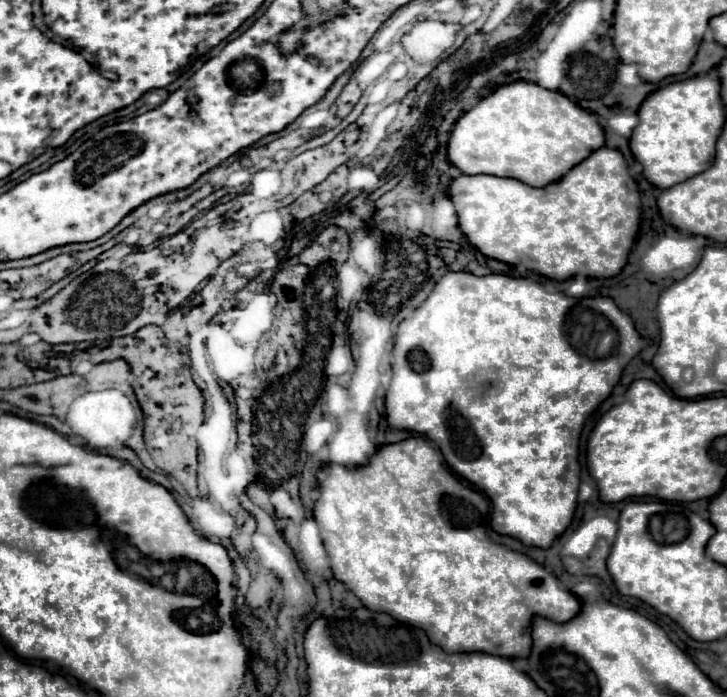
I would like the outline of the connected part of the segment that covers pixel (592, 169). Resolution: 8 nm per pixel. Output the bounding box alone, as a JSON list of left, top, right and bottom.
[448,146,640,280]

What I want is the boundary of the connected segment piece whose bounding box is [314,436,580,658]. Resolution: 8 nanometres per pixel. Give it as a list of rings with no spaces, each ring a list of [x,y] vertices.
[[[412,436],[412,438],[406,438],[406,440],[396,442],[396,444],[384,444],[384,446],[378,446],[374,456],[370,456],[370,460],[364,466],[346,468],[340,464],[326,464],[322,468],[322,472],[324,472],[324,480],[318,482],[320,498],[314,502],[314,520],[320,528],[324,548],[328,552],[328,556],[332,556],[330,564],[332,564],[334,578],[340,580],[342,584],[346,584],[346,588],[352,590],[362,600],[362,604],[366,608],[378,610],[378,612],[388,612],[392,618],[398,618],[400,622],[414,624],[414,626],[426,630],[430,642],[440,646],[446,652],[478,650],[478,652],[504,656],[504,658],[516,658],[516,656],[530,654],[530,622],[532,622],[532,616],[538,614],[538,616],[550,618],[554,622],[566,622],[578,614],[578,610],[580,610],[578,598],[570,590],[566,590],[550,570],[546,572],[544,566],[536,564],[534,560],[530,560],[528,556],[524,556],[520,552],[514,552],[506,546],[492,544],[492,540],[484,534],[484,526],[480,522],[486,518],[486,512],[490,512],[488,498],[484,498],[480,492],[468,488],[452,472],[448,472],[446,466],[442,464],[438,450],[434,450],[430,446],[430,442],[426,442],[426,438]]]

